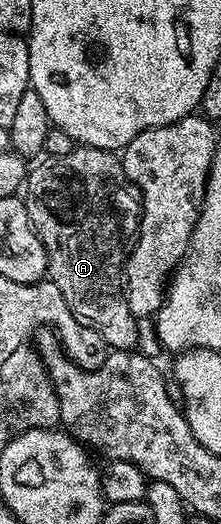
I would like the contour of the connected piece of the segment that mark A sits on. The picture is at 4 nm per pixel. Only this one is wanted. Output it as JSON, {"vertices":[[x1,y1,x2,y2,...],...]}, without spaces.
{"vertices":[[77,145,70,153,44,157,40,161,37,167,33,166,29,170,26,180,28,195,23,196,23,201,33,229,44,242,50,281,58,285,70,313,79,323,99,333,109,348,131,351,141,342,142,333,136,315,130,313,126,294,126,268,128,256,140,234,142,204,132,182,126,177,121,156,97,147]]}

